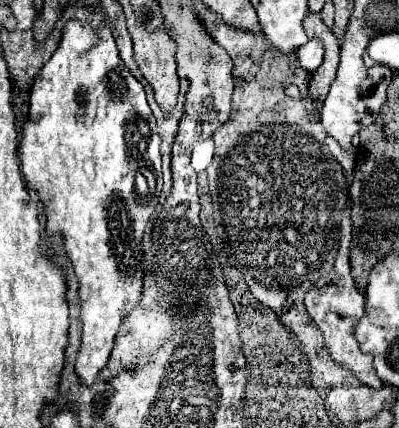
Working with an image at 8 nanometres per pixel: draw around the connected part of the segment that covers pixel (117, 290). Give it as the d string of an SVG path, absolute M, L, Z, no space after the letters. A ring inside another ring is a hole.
M76 19L66 23L60 47L42 67L32 85L30 113L24 123L20 145L20 161L28 187L38 193L46 209L46 235L62 237L64 255L74 267L80 285L82 345L76 359L76 373L80 383L92 385L110 359L122 319L142 299L142 235L158 205L162 189L160 135L156 131L156 119L150 107L144 105L144 89L140 89L140 83L118 57L108 21L102 21L98 31L94 31L90 23ZM138 173L142 173L150 183L150 193L140 195L134 191L134 179Z

